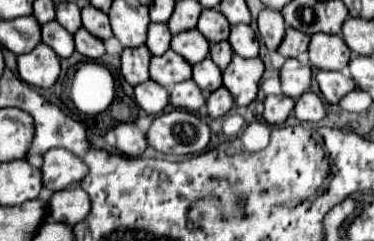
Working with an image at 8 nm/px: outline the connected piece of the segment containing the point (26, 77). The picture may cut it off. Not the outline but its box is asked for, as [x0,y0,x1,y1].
[18,44,60,88]

